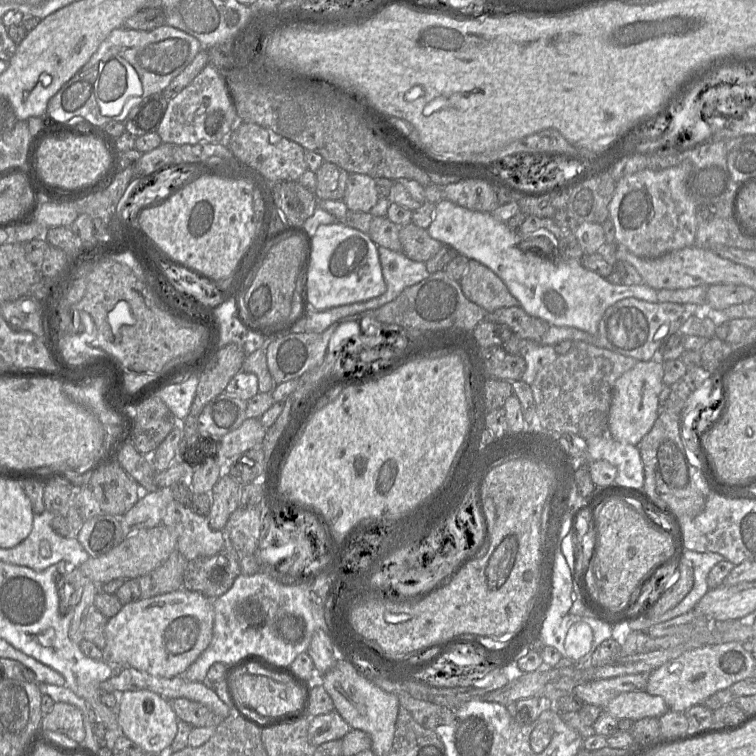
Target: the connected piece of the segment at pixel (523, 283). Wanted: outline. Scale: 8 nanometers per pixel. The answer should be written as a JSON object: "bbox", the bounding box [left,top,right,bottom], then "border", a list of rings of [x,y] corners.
{"bbox":[427,199,657,334],"border":[[[446,199],[435,206],[435,216],[427,228],[429,235],[452,246],[459,255],[476,260],[490,268],[507,286],[525,312],[547,321],[551,326],[574,327],[596,334],[606,310],[616,302],[633,297],[657,302],[657,290],[645,283],[614,285],[605,278],[583,267],[581,259],[565,254],[559,261],[549,261],[526,249],[527,241],[513,233],[506,223],[496,220],[491,213],[468,210]]]}

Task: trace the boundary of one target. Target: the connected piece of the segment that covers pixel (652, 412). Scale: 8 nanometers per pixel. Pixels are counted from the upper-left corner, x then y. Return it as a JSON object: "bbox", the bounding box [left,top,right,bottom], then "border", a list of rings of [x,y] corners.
{"bbox":[608,357,663,445],"border":[[[658,357],[649,361],[638,361],[616,380],[608,415],[608,427],[615,440],[638,445],[651,430],[660,413],[659,395],[663,387],[663,362]]]}

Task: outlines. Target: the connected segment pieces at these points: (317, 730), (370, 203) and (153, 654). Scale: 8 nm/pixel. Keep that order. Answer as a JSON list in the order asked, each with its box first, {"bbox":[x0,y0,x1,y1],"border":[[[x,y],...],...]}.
[{"bbox":[308,710,352,746],"border":[[[333,710],[330,713],[311,716],[308,726],[308,740],[319,746],[332,740],[341,740],[352,728]]]},{"bbox":[343,174,380,213],"border":[[[349,174],[343,201],[349,211],[369,213],[380,199],[375,180],[364,174]]]},{"bbox":[103,589,213,678],"border":[[[180,589],[175,592],[155,596],[126,604],[118,614],[108,620],[105,627],[106,646],[103,660],[134,668],[150,675],[172,678],[182,675],[209,646],[213,637],[213,600],[199,592]]]}]

